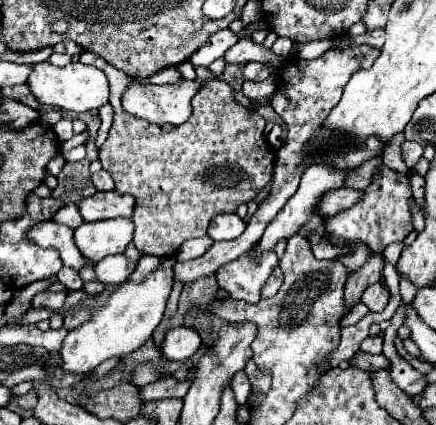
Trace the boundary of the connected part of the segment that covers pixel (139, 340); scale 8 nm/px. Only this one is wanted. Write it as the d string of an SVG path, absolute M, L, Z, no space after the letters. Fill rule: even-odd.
M173 257L161 259L161 269L151 273L147 281L143 283L125 283L119 285L119 289L109 297L105 309L93 317L93 321L87 321L85 325L69 331L69 335L63 341L61 347L61 371L63 373L89 373L99 363L111 359L111 357L125 357L131 351L145 345L155 327L161 323L165 313L165 303L171 293L171 273L169 265L173 265Z

